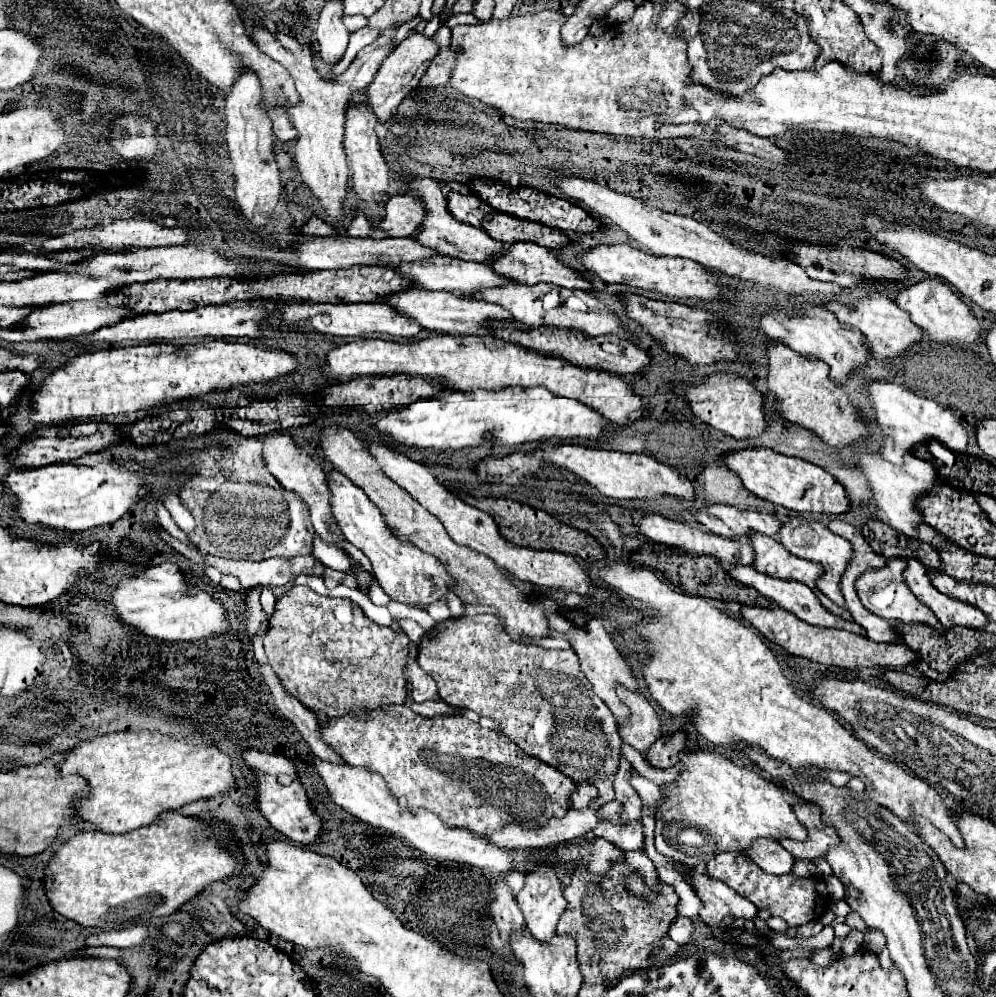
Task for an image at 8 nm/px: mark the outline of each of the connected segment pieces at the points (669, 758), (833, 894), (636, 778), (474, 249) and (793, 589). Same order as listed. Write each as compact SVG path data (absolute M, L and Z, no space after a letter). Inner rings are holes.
M678 729L674 735L660 737L646 757L654 767L660 767L660 769L672 767L676 765L676 761L680 761L680 753L686 749L686 743L688 743L686 729Z
M827 876L824 881L826 883L829 898L832 901L843 900L845 889L840 880L835 876Z
M638 773L632 775L632 785L636 787L636 791L638 791L644 807L648 807L652 811L652 815L656 815L656 811L658 811L656 807L662 803L662 791L660 791L660 787L654 785L650 779L638 775Z
M408 177L406 185L408 185L408 191L414 193L420 199L420 203L424 203L424 209L426 209L422 225L420 225L416 237L414 237L424 247L430 247L430 249L438 251L440 255L458 257L458 259L464 259L464 261L480 261L480 263L488 263L488 259L492 259L492 255L496 255L496 251L500 251L500 247L506 247L504 243L490 239L478 227L458 223L448 213L448 209L446 209L446 197L442 195L440 183L436 179L432 179L432 177Z
M736 565L736 567L730 567L728 575L732 575L736 581L740 581L740 583L744 583L744 585L748 585L748 587L754 587L756 591L760 591L762 595L766 595L772 603L776 603L776 605L780 605L780 607L784 607L784 609L796 613L796 617L802 619L802 621L806 621L806 623L820 625L820 627L836 627L836 629L844 629L844 631L850 631L850 633L866 635L866 631L864 631L862 625L858 625L858 623L854 623L854 621L844 621L842 617L838 617L838 615L826 611L826 609L820 605L820 601L818 601L818 597L814 595L814 591L812 591L808 585L800 583L800 581L776 579L776 577L770 577L770 575L764 575L764 573L756 571L756 569L750 567L750 565Z

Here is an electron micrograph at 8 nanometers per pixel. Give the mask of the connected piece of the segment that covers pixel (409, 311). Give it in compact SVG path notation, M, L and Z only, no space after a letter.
M408 289L408 291L400 291L400 293L390 293L384 299L386 305L390 305L398 315L404 315L408 319L418 321L422 327L426 329L436 329L440 333L478 333L478 327L486 325L490 319L498 319L504 323L516 323L512 315L508 315L508 311L504 311L498 305L486 303L486 301L466 301L460 299L448 291L424 291L424 289Z

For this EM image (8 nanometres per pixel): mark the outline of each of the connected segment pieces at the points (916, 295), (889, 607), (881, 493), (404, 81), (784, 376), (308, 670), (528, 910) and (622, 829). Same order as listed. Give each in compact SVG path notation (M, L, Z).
M922 279L906 289L900 289L896 295L896 303L910 313L910 319L922 327L932 341L958 345L958 347L972 347L972 343L980 337L980 325L966 303L940 279Z
M892 557L886 561L886 567L882 569L866 569L858 581L856 581L856 591L860 595L862 605L872 611L878 617L884 617L888 621L904 621L904 623L926 623L936 627L938 631L942 631L944 627L940 625L940 621L936 621L936 615L932 613L932 609L928 609L924 603L920 603L914 593L908 589L908 585L902 579L902 571L906 567L906 559L902 557Z
M866 451L860 457L856 457L854 463L860 469L860 473L866 477L866 481L872 489L872 497L874 497L878 509L886 515L888 525L894 527L896 531L904 533L906 537L916 537L916 525L922 523L922 515L920 515L918 507L914 505L914 501L922 491L926 491L934 481L938 481L934 467L928 461L916 459L912 455L904 455L904 463L894 465L894 463L882 459L880 453L872 453L872 451Z
M414 31L410 37L406 37L394 51L392 55L382 63L380 71L376 73L374 81L368 85L368 103L372 103L372 111L376 111L376 117L380 121L388 121L390 115L394 113L394 109L402 103L402 99L410 93L412 87L416 87L420 83L420 77L424 75L424 71L430 67L432 57L436 57L440 51L438 43L434 41L434 37L424 35L424 31Z
M766 339L764 347L768 359L766 385L768 391L776 397L778 415L790 423L808 427L832 447L842 447L868 435L868 429L860 423L860 415L850 403L848 395L830 379L830 367L824 361L804 357L782 341L774 339Z
M294 585L276 603L264 649L284 689L312 711L346 717L354 707L372 713L374 709L408 701L408 639L370 621L348 599L322 597L310 587Z
M542 865L528 871L526 885L516 899L532 937L540 943L550 943L556 935L556 923L566 909L562 885L554 869Z
M628 821L628 823L600 823L592 835L604 837L610 843L614 843L622 851L634 851L642 849L644 851L644 831L642 831L642 821Z

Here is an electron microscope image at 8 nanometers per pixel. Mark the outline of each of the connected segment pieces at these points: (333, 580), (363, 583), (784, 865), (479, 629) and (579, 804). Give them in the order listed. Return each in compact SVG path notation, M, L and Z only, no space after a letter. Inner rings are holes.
M324 565L322 579L324 579L324 585L326 585L328 589L334 589L334 587L342 585L340 581L342 581L344 577L346 577L346 573L342 573L342 571L334 571L334 569L330 569L330 567L326 567L326 565Z
M344 551L344 555L350 559L350 567L352 567L352 571L350 571L350 575L356 579L356 585L358 585L358 591L362 593L362 595L370 595L370 585L372 585L372 575L360 565L360 563L356 563L346 551Z
M756 843L756 847L748 849L748 857L766 873L774 875L792 873L792 867L796 863L796 857L788 853L780 843Z
M474 615L448 619L430 629L420 641L416 661L436 681L438 695L444 703L494 719L500 723L500 735L512 739L524 753L556 767L576 783L594 785L600 797L590 807L600 807L614 799L612 781L620 767L622 739L612 711L592 691L592 683L584 677L574 651L520 647L520 643L512 643L504 635L502 623L494 615Z
M578 785L578 791L572 793L572 807L574 809L584 809L588 807L596 797L588 795L588 787L586 785Z

